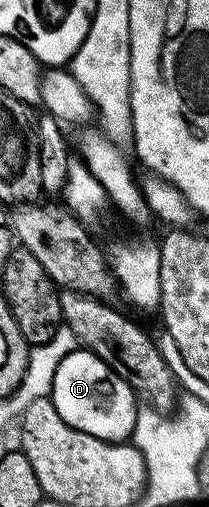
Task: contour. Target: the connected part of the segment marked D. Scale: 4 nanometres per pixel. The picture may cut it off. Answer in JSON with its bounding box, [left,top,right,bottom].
[49,352,140,442]

